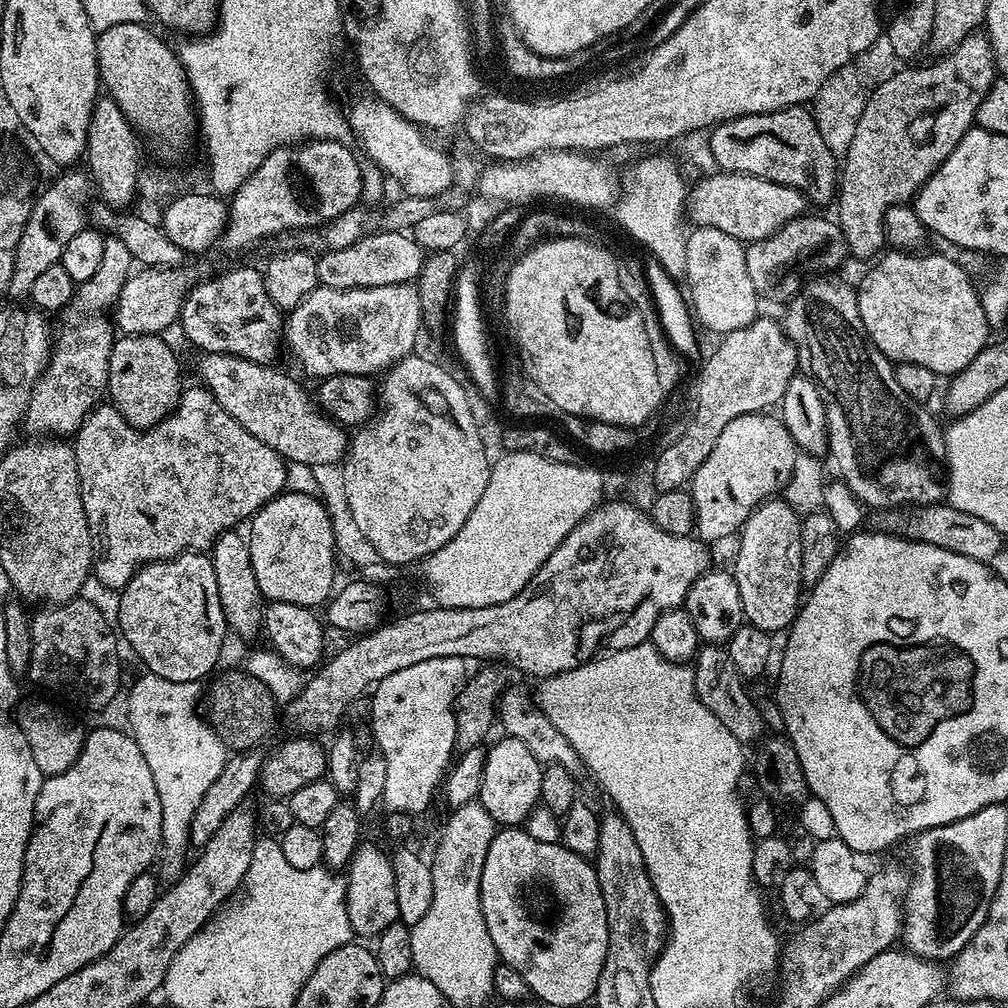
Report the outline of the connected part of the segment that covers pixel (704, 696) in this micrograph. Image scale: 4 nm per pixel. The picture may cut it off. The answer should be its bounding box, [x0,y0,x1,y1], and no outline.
[692,644,766,746]

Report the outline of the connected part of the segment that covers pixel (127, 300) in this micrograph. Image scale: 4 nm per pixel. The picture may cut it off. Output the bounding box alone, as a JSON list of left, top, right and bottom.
[112,264,199,335]

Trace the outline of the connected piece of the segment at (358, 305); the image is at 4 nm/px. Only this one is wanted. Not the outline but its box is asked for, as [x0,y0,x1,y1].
[284,284,423,380]

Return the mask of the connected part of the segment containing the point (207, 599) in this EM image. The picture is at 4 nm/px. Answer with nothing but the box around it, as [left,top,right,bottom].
[115,550,230,684]

